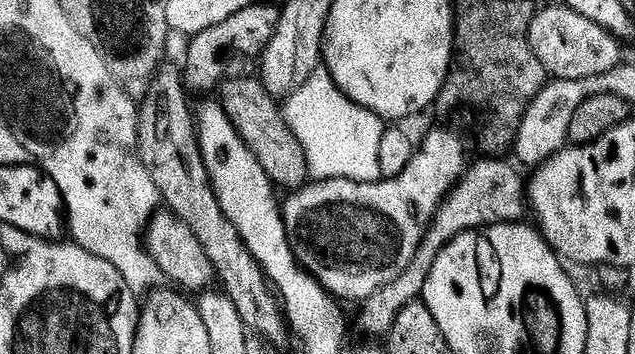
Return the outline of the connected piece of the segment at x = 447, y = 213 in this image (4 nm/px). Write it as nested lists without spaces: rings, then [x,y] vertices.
[[[478,158],[478,163],[468,168],[461,180],[450,189],[449,195],[441,203],[441,208],[425,230],[423,241],[407,269],[391,285],[383,285],[371,297],[360,304],[361,312],[357,315],[357,327],[365,335],[388,336],[395,325],[399,313],[403,312],[409,303],[421,299],[421,291],[427,285],[427,277],[431,273],[431,265],[435,265],[435,257],[455,237],[465,231],[476,231],[479,227],[493,227],[497,223],[520,223],[530,210],[527,198],[527,183],[516,171],[518,168],[504,158]]]

